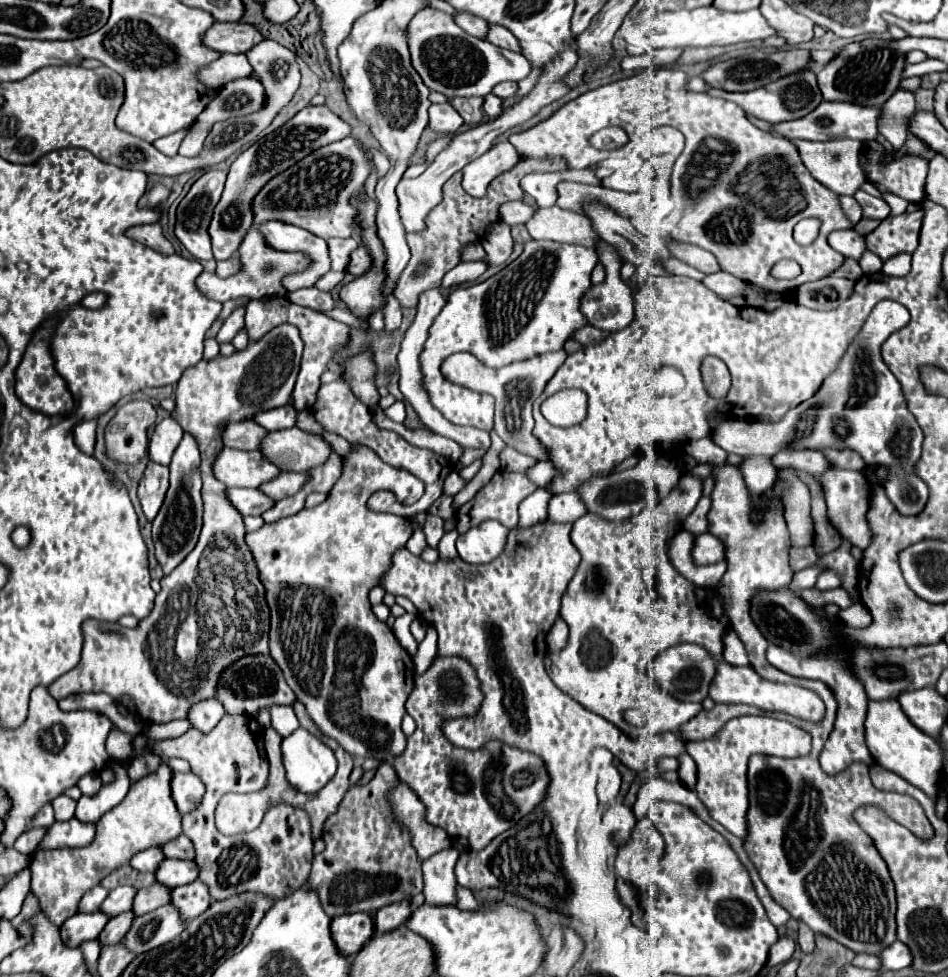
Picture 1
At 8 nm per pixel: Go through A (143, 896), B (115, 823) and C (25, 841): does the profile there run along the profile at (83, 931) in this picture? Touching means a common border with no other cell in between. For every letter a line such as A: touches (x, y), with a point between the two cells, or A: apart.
A: apart
B: touches (68, 918)
C: apart

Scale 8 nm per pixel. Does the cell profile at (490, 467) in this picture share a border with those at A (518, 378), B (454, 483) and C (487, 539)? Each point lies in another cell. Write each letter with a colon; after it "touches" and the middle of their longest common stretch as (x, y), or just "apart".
A: touches (499, 437)
B: touches (461, 490)
C: apart

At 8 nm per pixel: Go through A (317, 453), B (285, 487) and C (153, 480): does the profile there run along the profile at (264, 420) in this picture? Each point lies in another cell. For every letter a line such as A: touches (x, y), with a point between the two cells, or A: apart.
A: touches (281, 428)
B: apart
C: apart

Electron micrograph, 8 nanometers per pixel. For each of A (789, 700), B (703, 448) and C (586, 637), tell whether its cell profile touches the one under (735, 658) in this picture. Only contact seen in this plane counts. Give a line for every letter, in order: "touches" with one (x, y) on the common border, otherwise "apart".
A: touches (735, 664)
B: touches (743, 643)
C: touches (721, 643)

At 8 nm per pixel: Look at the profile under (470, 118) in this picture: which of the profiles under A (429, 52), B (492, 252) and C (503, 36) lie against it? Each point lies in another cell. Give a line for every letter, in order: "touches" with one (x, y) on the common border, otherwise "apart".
A: touches (465, 96)
B: apart
C: apart

